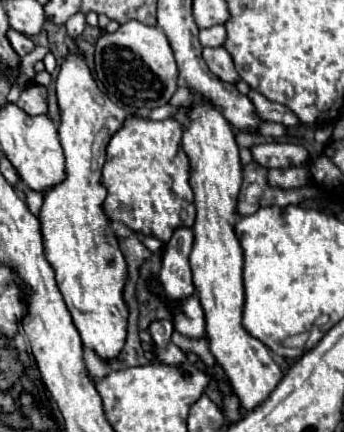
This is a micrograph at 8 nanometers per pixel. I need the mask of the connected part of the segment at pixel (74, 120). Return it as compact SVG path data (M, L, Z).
M67 53L55 87L61 117L59 141L65 153L65 179L47 191L41 207L45 255L55 269L57 287L83 343L101 359L113 359L123 349L127 337L127 305L121 299L127 265L117 235L111 229L111 219L101 207L105 199L101 169L105 163L105 147L129 113L99 91L81 53Z

